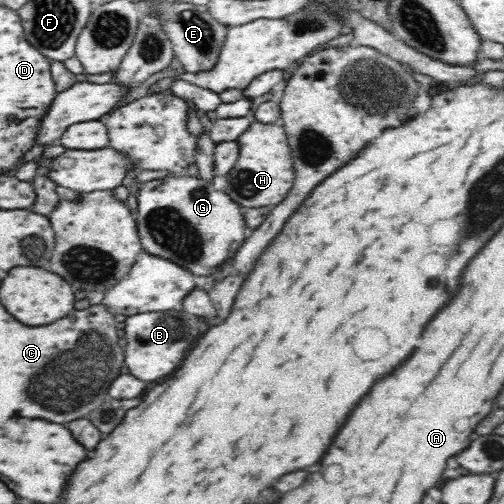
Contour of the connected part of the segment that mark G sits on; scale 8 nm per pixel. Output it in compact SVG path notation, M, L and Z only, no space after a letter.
M186 173L179 176L168 174L162 179L152 179L143 183L137 196L137 204L136 219L140 240L144 244L143 250L162 258L170 258L200 276L214 274L214 270L220 264L230 260L248 232L248 226L246 226L244 214L240 212L241 206L238 202L234 202L226 191L216 189L212 180L190 176Z

